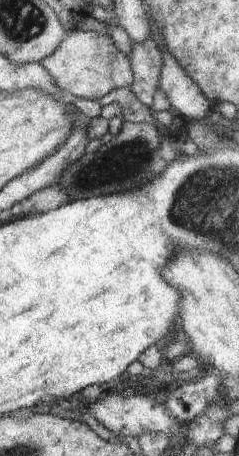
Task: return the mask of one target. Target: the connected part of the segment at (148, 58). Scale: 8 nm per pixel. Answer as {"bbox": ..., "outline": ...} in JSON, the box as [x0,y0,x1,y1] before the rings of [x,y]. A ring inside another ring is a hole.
{"bbox":[127,34,162,108],"outline":[[[152,34],[140,45],[133,42],[132,44],[132,51],[127,55],[134,74],[130,89],[141,104],[150,108],[154,101],[155,91],[160,87],[162,54]]]}

